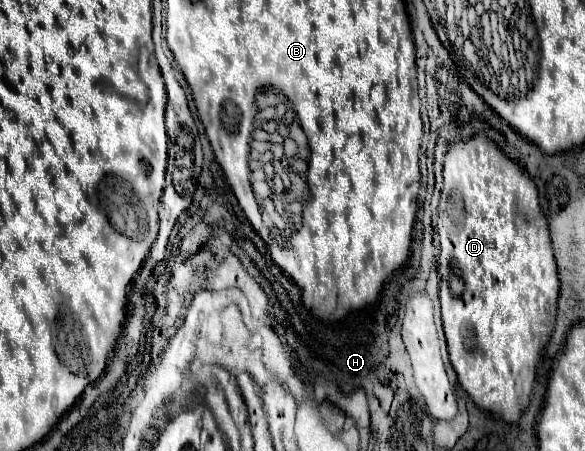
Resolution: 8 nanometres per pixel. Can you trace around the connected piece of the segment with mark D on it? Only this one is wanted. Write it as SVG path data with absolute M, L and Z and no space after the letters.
M468 137L468 139L458 139L458 141L450 141L448 149L446 149L446 159L444 159L444 189L442 189L442 197L440 197L440 205L438 205L438 241L440 241L440 257L442 257L442 277L448 283L448 273L456 273L462 281L464 281L464 291L460 295L452 295L450 283L448 285L440 285L440 303L442 303L442 321L444 321L444 333L446 333L446 341L448 341L448 353L450 353L450 361L452 367L458 373L458 381L464 387L464 391L470 395L470 399L490 411L496 417L506 419L508 423L516 423L522 409L528 405L530 399L530 389L536 377L536 365L538 365L538 357L542 353L542 347L546 345L546 341L550 339L552 327L554 327L554 317L556 317L556 303L558 303L558 293L560 293L560 281L558 281L558 271L556 271L556 259L554 259L554 249L552 249L552 241L550 241L550 231L548 231L548 221L542 215L542 209L538 205L538 189L536 183L532 181L532 177L522 171L522 167L518 163L514 163L512 159L508 159L498 145L490 139L490 137Z

